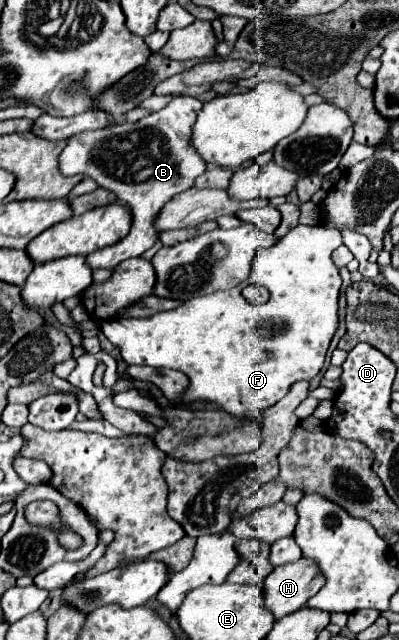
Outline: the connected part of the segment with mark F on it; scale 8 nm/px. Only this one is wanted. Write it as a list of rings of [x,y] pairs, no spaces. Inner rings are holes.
[[[298,225],[294,227],[288,235],[284,235],[276,245],[268,247],[268,249],[258,249],[256,251],[256,257],[252,261],[252,273],[250,277],[238,285],[238,287],[232,287],[228,291],[216,291],[212,295],[204,295],[204,297],[192,297],[192,299],[186,299],[182,305],[178,305],[176,309],[170,309],[170,311],[164,311],[164,313],[156,313],[152,317],[144,317],[144,319],[112,319],[112,321],[106,321],[102,325],[102,333],[122,351],[122,359],[128,363],[128,365],[150,365],[150,367],[166,367],[166,369],[178,369],[182,373],[188,375],[190,379],[190,387],[188,391],[184,393],[182,401],[190,403],[190,401],[214,401],[220,405],[220,409],[236,415],[236,417],[250,417],[254,423],[244,423],[244,427],[236,429],[234,433],[224,433],[220,437],[200,437],[200,439],[194,439],[192,443],[180,447],[174,457],[176,459],[184,459],[184,461],[204,461],[204,459],[210,459],[210,457],[216,457],[220,453],[248,453],[252,449],[256,449],[260,445],[260,427],[258,427],[258,421],[260,421],[260,413],[262,409],[274,405],[276,401],[280,401],[280,397],[284,397],[284,393],[288,393],[290,385],[294,381],[300,381],[300,379],[306,379],[310,381],[324,365],[324,357],[326,357],[326,351],[328,351],[328,345],[334,337],[334,331],[338,327],[338,293],[340,293],[340,285],[342,285],[342,279],[340,279],[340,273],[338,273],[338,267],[332,263],[330,259],[330,253],[342,245],[342,233],[338,229],[324,229],[322,225]],[[250,283],[256,283],[256,285],[264,285],[268,291],[270,291],[270,299],[264,303],[264,305],[250,305],[244,297],[242,297],[242,289]],[[266,351],[272,351],[274,355],[272,357],[266,357]]]

